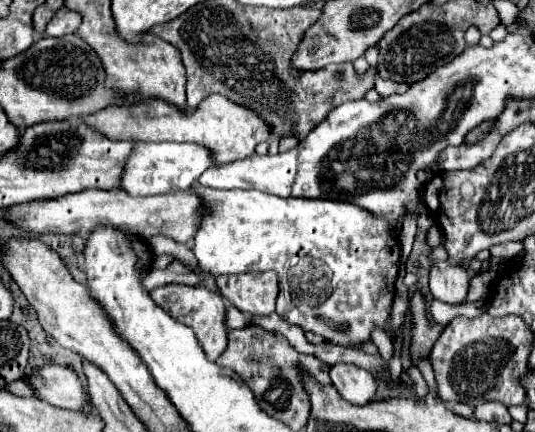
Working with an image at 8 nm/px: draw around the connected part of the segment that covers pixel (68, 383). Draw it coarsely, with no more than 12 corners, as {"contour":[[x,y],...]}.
{"contour":[[45,365],[33,373],[35,395],[81,411],[91,403],[77,373]]}

